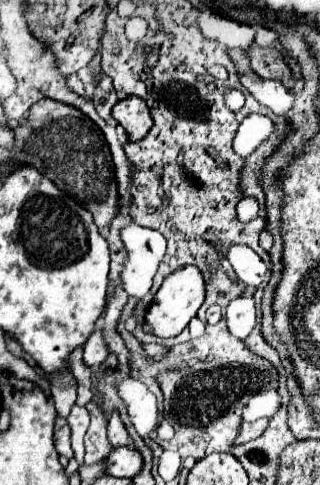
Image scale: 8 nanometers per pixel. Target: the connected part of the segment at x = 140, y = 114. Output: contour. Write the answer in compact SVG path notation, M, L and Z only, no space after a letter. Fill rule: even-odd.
M127 96L113 106L113 116L127 130L131 142L139 142L153 126L151 110L147 102L139 96Z

